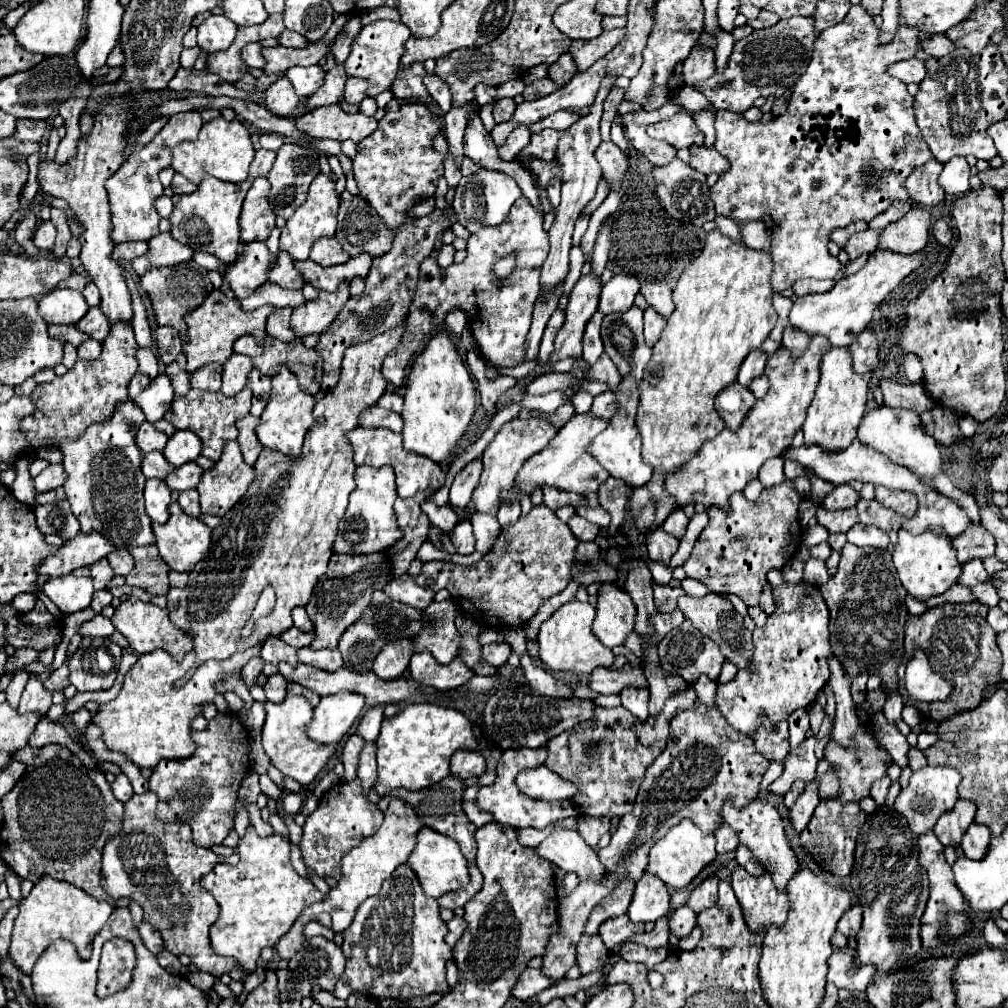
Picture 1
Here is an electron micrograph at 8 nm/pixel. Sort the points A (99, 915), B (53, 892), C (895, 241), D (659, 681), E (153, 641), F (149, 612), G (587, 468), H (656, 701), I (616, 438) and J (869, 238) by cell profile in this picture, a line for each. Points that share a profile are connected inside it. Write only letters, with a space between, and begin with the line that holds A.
A B
C
D H
E F
G
I
J

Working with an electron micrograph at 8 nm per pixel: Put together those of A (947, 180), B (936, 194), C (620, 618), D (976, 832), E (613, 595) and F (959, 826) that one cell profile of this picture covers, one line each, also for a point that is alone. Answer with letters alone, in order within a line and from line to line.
A
B
C E
D
F

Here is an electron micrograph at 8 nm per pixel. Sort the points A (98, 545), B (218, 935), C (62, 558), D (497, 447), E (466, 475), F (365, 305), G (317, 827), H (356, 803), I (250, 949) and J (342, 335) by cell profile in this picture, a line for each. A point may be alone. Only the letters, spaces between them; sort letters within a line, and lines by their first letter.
A C
B I
D
E
F J
G H

